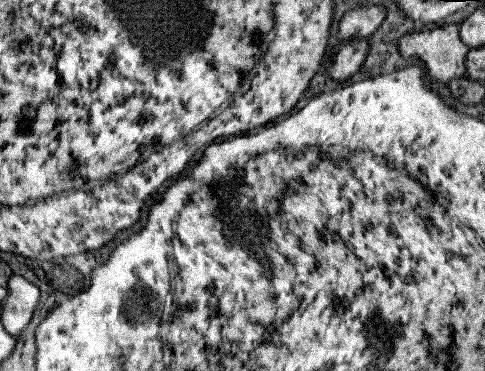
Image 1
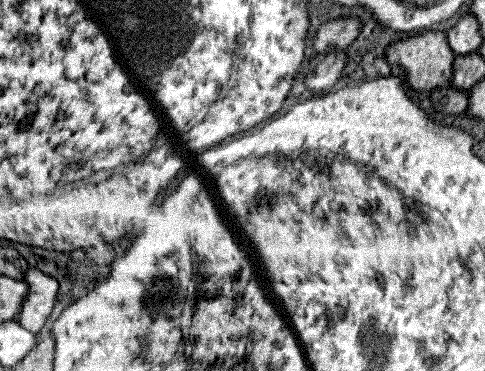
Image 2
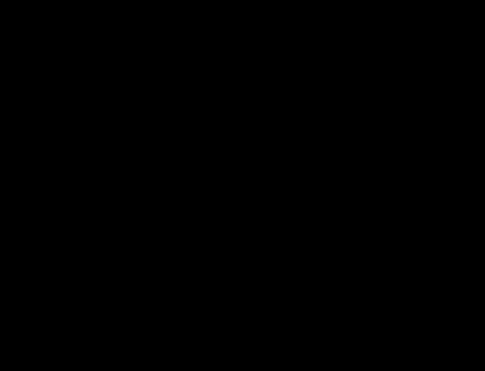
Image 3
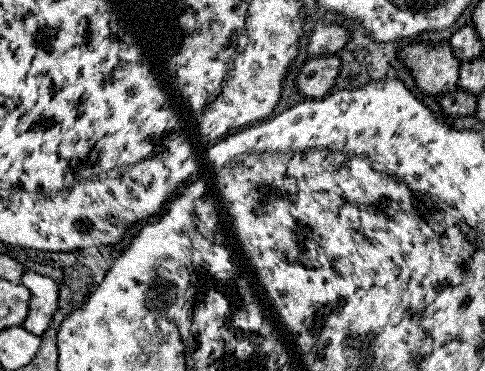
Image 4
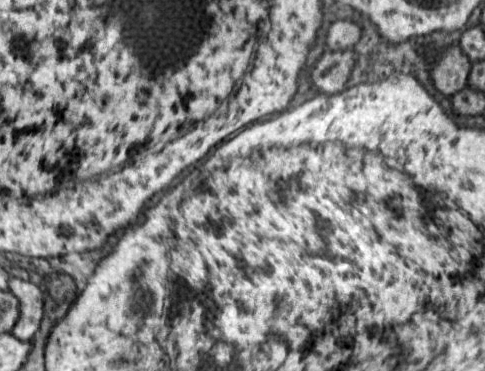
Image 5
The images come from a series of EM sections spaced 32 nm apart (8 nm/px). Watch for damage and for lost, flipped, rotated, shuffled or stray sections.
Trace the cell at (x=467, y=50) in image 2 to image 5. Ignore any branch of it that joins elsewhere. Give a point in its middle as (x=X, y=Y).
(x=474, y=45)

